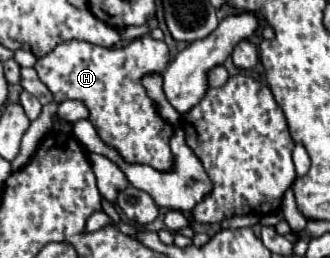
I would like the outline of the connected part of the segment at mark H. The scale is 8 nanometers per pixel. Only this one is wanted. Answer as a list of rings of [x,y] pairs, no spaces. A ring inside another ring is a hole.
[[[146,34],[118,48],[68,40],[58,44],[50,54],[38,58],[34,70],[52,92],[54,102],[84,102],[90,112],[88,120],[96,128],[100,140],[118,150],[124,162],[146,164],[158,172],[170,172],[174,168],[174,154],[170,152],[172,126],[162,120],[154,100],[146,96],[140,82],[146,72],[164,72],[168,62],[168,46],[162,40],[154,40],[150,34]]]

